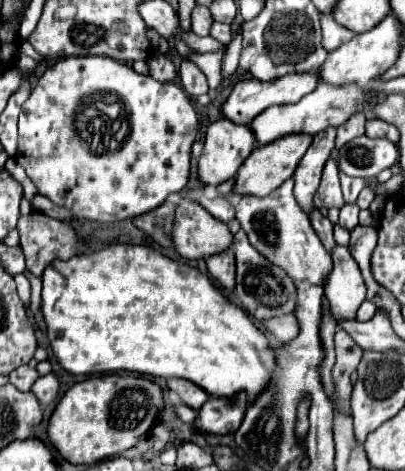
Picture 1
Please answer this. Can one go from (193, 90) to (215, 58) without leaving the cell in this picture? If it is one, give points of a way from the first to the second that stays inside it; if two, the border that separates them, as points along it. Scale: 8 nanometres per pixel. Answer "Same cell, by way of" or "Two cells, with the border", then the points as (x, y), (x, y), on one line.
Two cells, with the border (190, 60), (193, 63), (195, 63), (195, 65), (197, 65), (197, 67), (199, 67), (199, 69), (205, 74), (210, 90)

